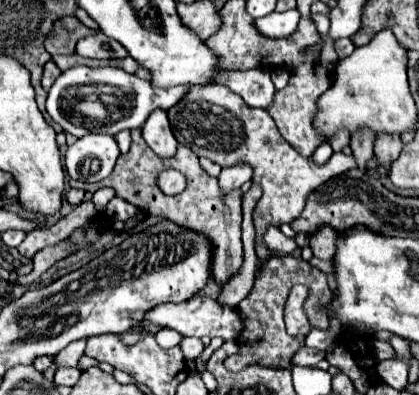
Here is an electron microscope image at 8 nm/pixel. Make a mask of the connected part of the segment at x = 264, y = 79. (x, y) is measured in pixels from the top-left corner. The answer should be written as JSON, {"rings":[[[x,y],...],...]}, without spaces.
{"rings":[[[228,70],[222,76],[214,76],[216,84],[228,86],[232,92],[240,94],[248,106],[258,106],[268,110],[272,96],[276,92],[270,70]]]}

